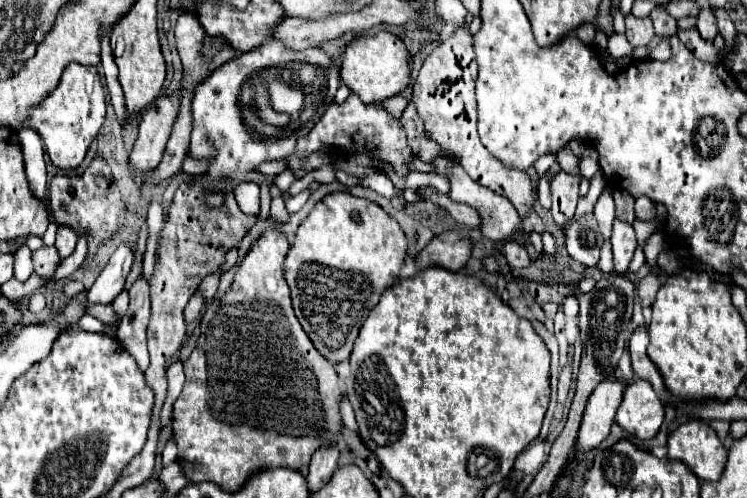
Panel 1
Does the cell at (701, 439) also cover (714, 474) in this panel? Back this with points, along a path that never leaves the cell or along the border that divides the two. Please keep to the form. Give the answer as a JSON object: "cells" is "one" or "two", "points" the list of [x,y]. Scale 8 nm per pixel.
{"cells":"one","points":[[706,453]]}

